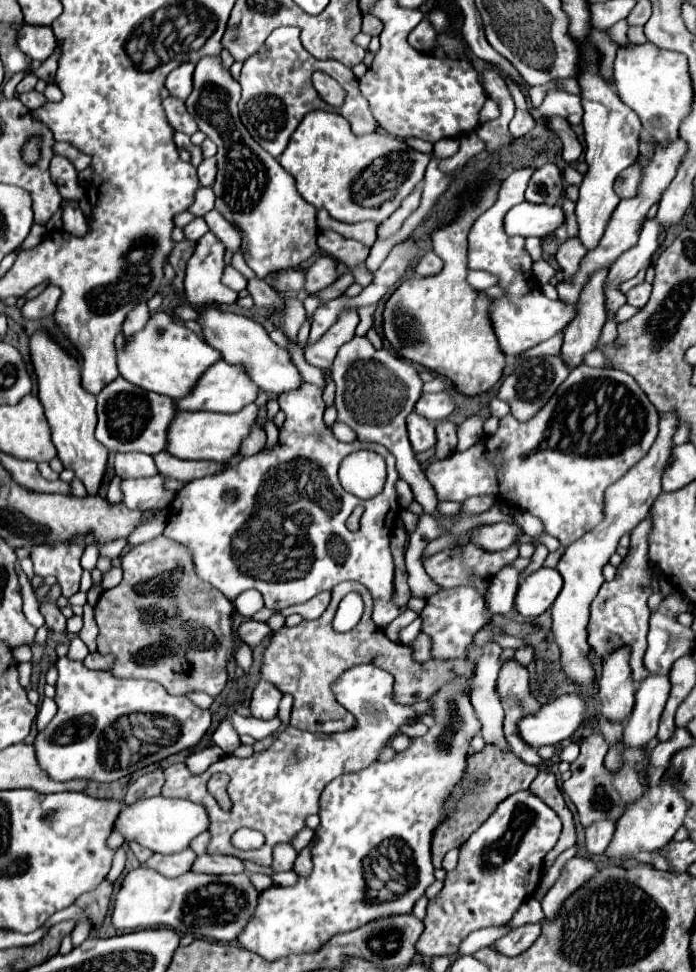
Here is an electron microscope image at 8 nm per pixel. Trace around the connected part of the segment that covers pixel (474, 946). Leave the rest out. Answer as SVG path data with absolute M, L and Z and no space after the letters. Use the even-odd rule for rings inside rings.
M499 925L499 927L485 927L479 931L473 931L459 947L459 955L473 955L475 951L493 945L497 939L501 939L503 935L507 935L511 931L511 925Z

